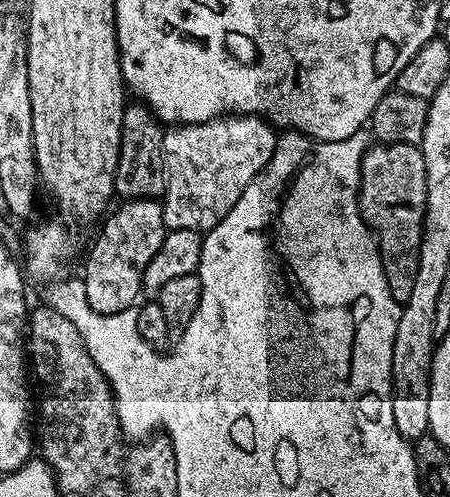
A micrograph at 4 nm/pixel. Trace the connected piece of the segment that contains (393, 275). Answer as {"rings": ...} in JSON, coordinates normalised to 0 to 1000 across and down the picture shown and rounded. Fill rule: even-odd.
{"rings":[[[900,288],[827,290],[807,312],[798,346],[798,429],[842,489],[856,569],[864,569],[864,586],[878,596],[878,606],[889,618],[909,602],[909,592],[918,586],[918,569],[927,563],[927,529],[940,479],[940,443],[949,406],[947,350],[938,298],[931,292],[902,292]]]}

